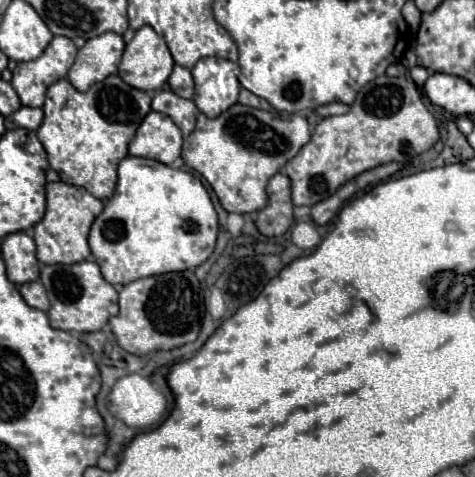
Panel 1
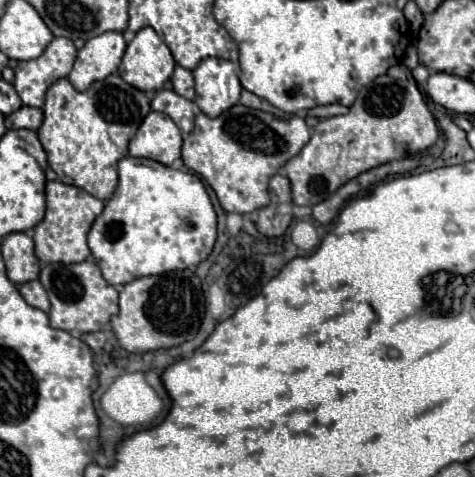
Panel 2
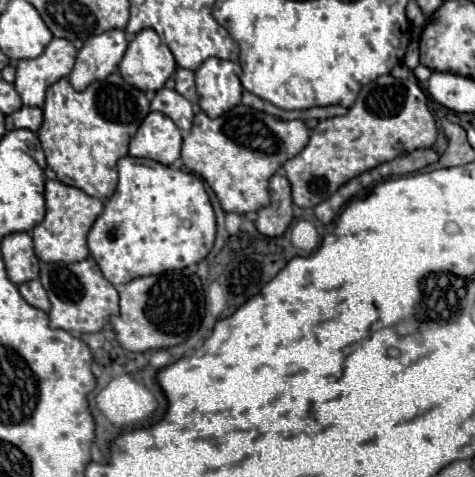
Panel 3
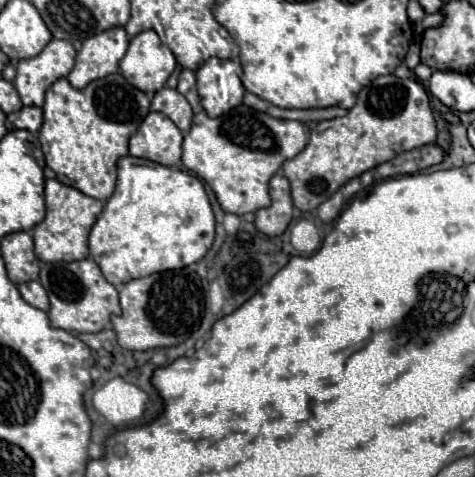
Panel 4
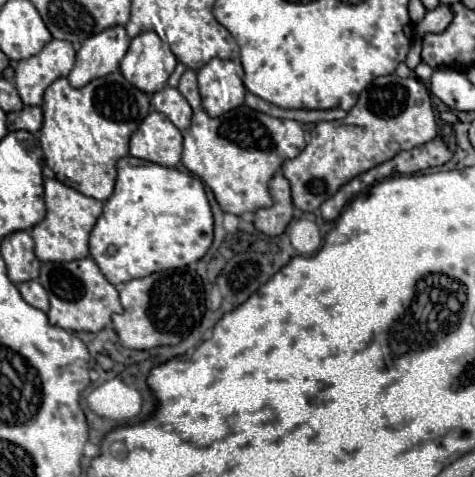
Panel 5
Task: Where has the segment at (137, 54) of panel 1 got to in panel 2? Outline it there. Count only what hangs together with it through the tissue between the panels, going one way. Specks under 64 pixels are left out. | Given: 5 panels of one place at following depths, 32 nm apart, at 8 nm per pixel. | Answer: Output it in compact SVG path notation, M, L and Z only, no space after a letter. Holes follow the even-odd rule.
M142 28L126 46L120 76L134 88L154 92L172 76L174 66L176 62L164 40L152 28Z

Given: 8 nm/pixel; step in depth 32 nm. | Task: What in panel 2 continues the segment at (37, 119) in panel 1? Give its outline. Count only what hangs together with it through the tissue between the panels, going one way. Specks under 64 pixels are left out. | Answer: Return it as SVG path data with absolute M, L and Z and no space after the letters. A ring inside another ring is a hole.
M22 106L20 110L12 112L12 116L6 118L6 128L14 130L14 128L28 128L28 130L38 130L42 124L42 108L30 108L30 106Z

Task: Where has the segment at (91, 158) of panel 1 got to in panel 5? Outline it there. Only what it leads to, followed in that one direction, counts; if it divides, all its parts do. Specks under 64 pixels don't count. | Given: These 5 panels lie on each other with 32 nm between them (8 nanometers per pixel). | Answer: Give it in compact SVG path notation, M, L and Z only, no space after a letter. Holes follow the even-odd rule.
M112 72L104 78L96 78L84 88L72 88L66 78L60 78L48 86L44 94L42 112L44 112L44 124L40 130L40 144L42 144L44 160L54 170L56 178L62 184L86 196L92 196L102 202L108 200L116 182L116 162L128 154L128 140L132 132L142 124L142 120L150 112L148 94L132 86L120 72Z

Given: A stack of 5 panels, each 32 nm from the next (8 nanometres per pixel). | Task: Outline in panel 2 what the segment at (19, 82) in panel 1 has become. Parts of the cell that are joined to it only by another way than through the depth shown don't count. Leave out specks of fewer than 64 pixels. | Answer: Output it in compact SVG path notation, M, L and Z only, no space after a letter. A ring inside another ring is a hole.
M54 38L42 56L18 62L14 70L14 88L24 106L44 106L46 90L60 78L66 78L76 60L76 46L68 38Z

